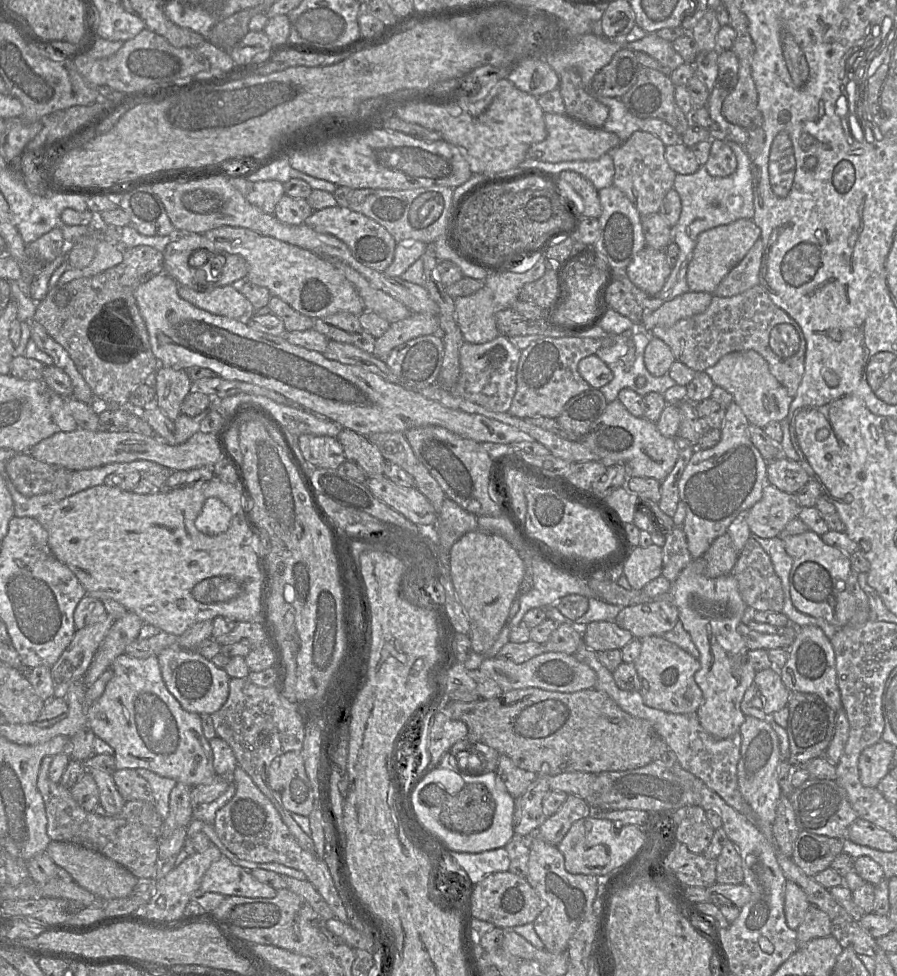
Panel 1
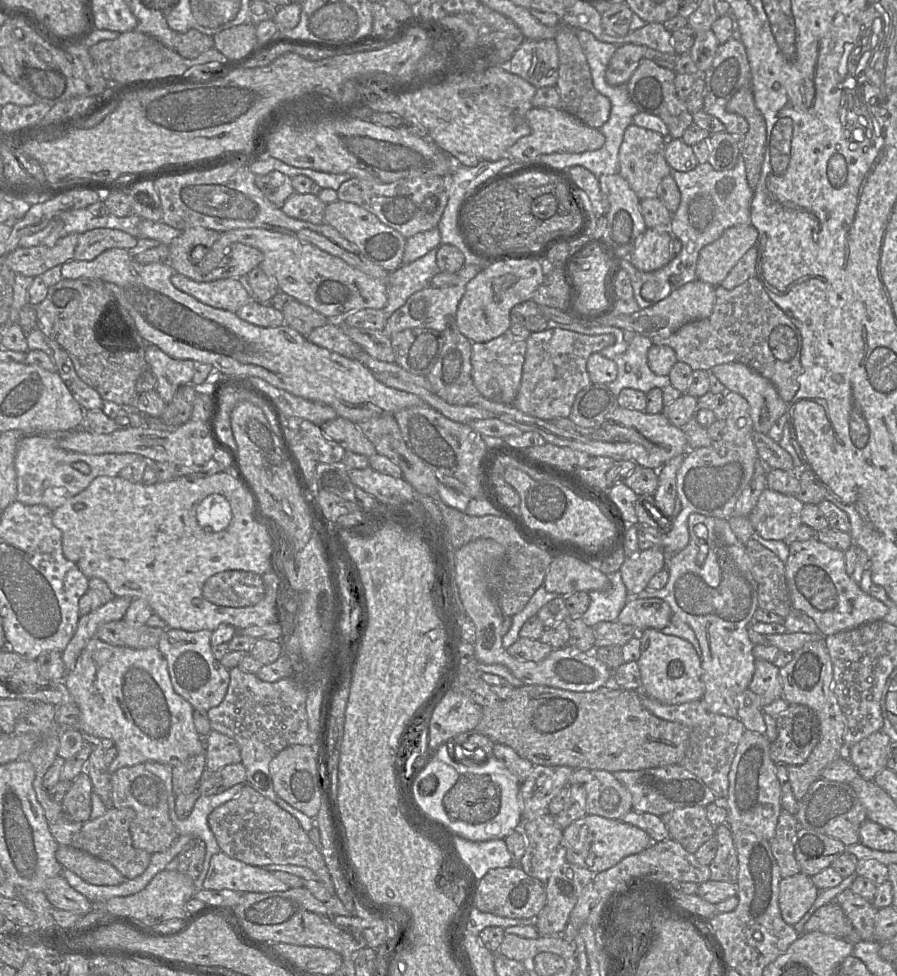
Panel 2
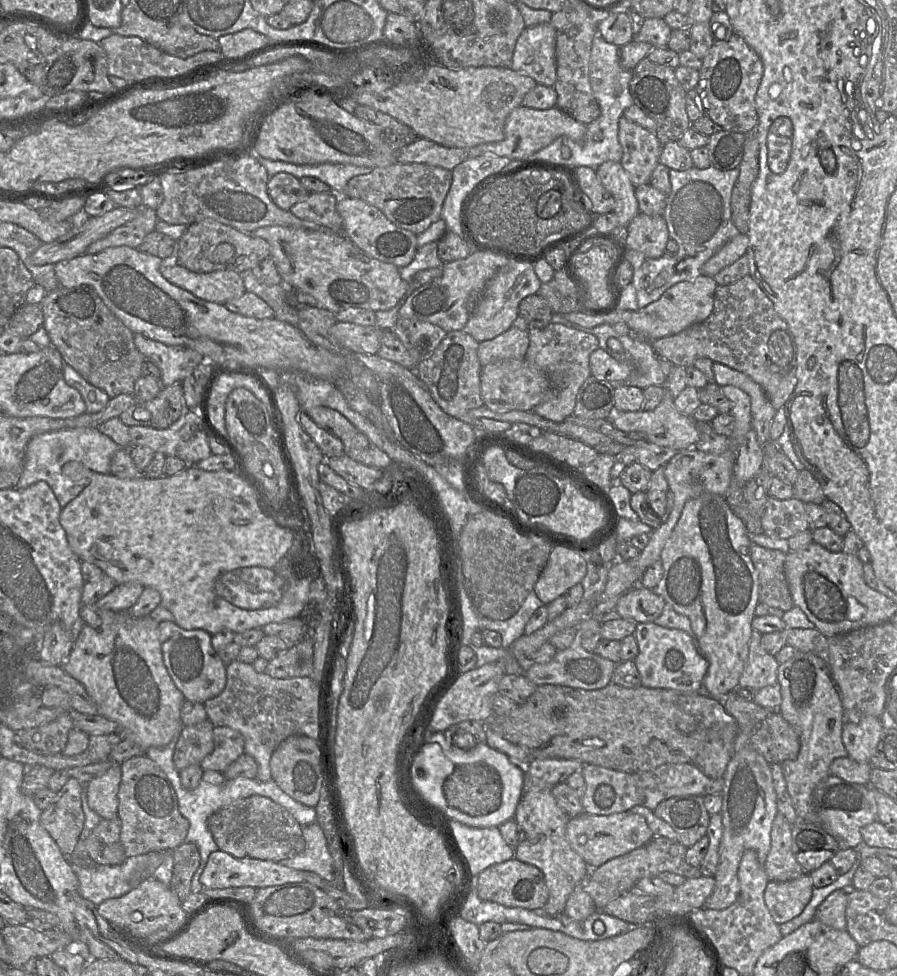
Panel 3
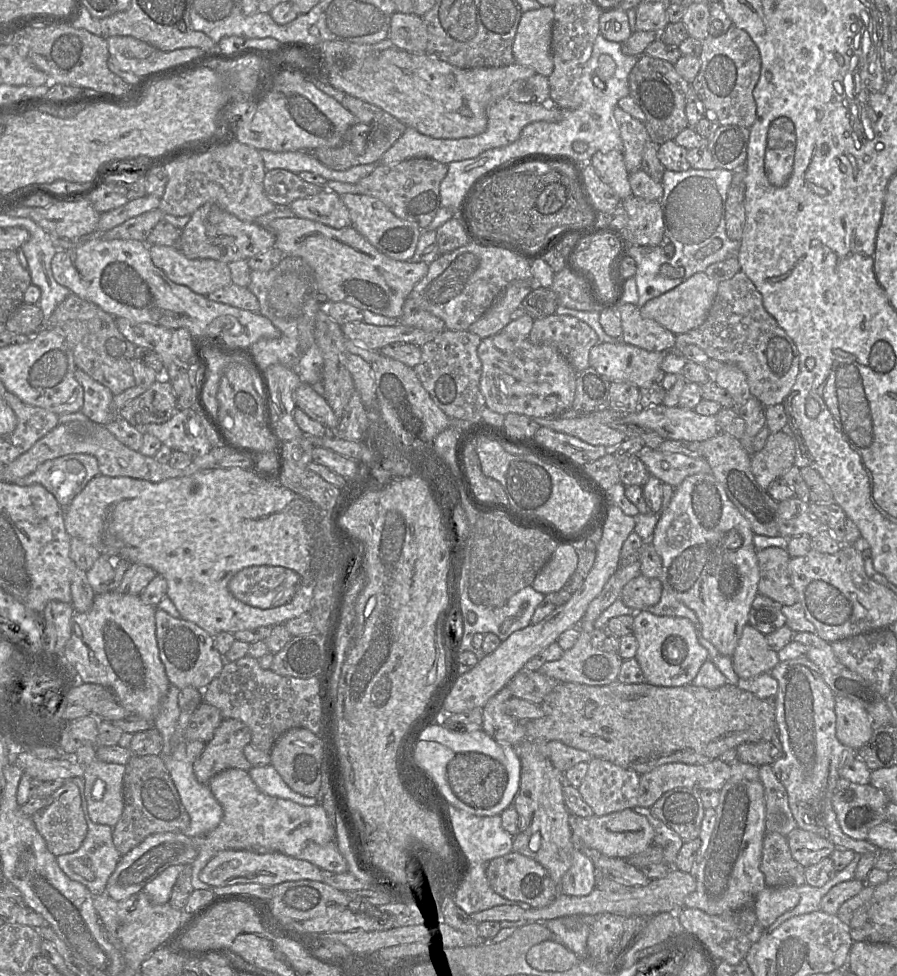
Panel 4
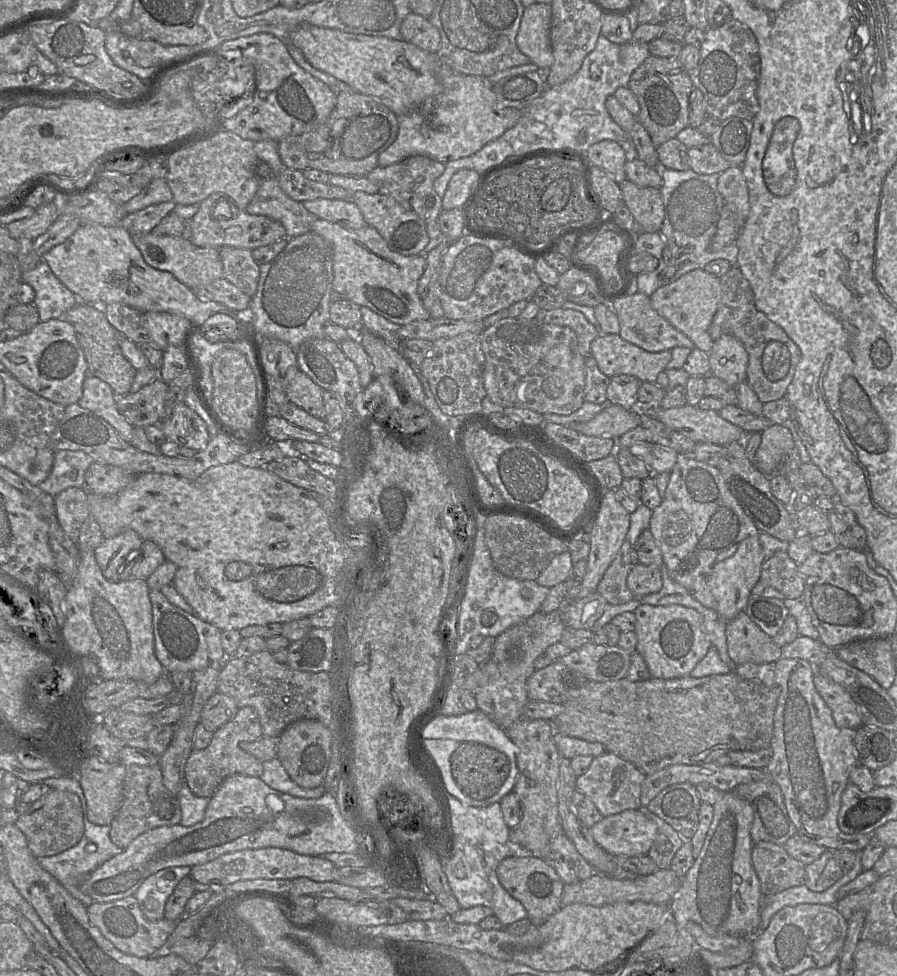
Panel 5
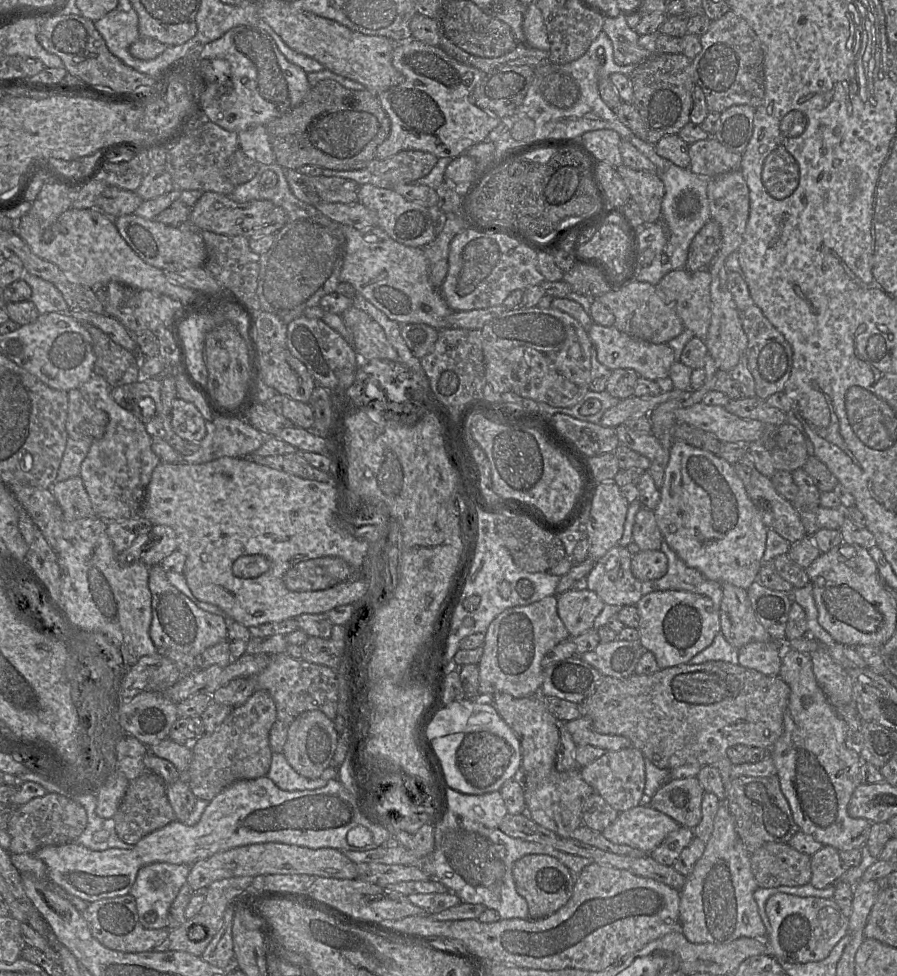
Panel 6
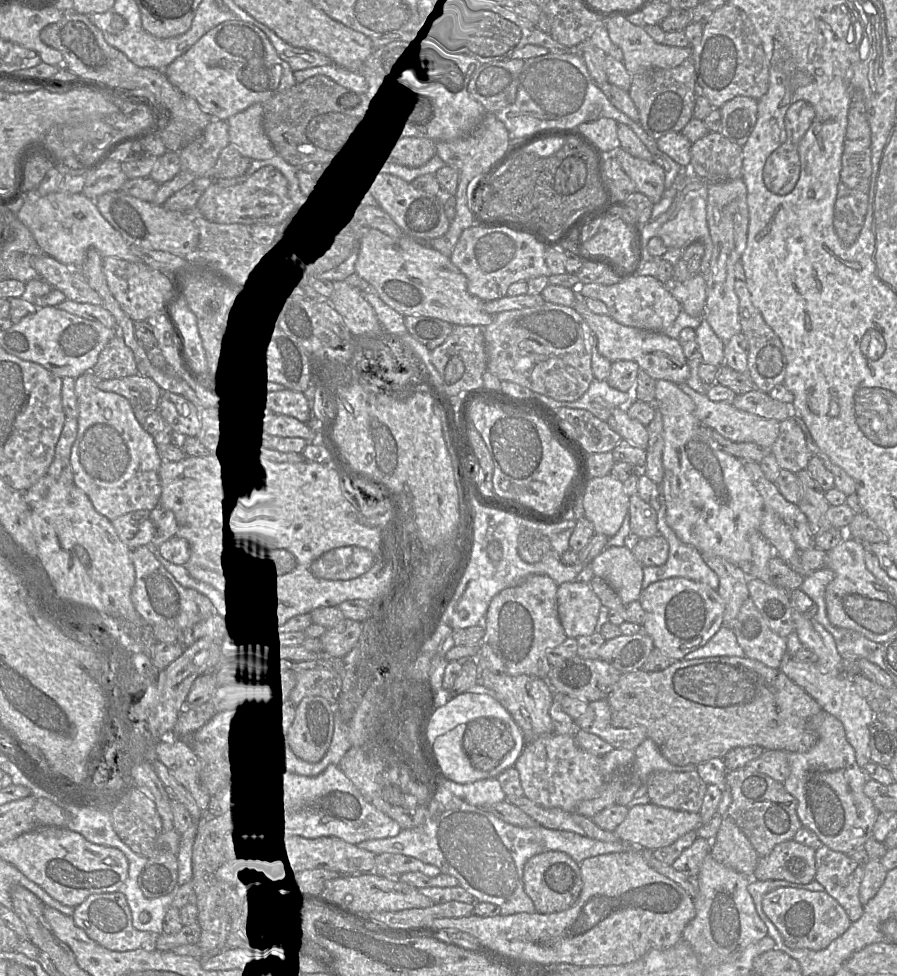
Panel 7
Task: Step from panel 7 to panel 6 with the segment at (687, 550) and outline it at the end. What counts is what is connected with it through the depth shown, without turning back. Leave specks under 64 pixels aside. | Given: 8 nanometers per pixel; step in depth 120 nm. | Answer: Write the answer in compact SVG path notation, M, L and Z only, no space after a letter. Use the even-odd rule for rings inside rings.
M662 537L660 550L666 555L668 568L666 574L655 580L642 582L642 596L655 591L688 591L710 598L716 607L722 600L721 583L706 578L700 571L689 567L668 546Z

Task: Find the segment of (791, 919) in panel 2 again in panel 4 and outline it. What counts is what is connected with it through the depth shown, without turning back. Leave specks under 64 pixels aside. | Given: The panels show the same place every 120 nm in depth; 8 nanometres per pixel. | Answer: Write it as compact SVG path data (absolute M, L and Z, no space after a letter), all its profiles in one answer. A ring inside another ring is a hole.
M797 886L765 887L753 902L759 923L767 929L787 911L795 908L800 901Z

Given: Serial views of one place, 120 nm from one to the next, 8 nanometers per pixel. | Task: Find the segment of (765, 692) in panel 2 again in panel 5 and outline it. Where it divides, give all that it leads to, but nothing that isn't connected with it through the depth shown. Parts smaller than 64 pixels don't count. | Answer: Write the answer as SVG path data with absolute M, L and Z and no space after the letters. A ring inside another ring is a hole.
M740 612L726 623L727 649L735 665L743 663L774 664L782 657L781 647L746 614Z

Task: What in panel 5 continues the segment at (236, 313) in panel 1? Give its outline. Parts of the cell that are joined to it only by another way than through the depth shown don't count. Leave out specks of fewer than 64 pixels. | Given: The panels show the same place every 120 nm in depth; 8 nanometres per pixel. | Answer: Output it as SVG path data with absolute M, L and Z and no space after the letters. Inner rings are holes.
M152 232L132 234L131 236L148 265L161 271L170 272L190 289L205 286L223 277L223 265L217 248L198 247L186 236L163 236L155 235Z

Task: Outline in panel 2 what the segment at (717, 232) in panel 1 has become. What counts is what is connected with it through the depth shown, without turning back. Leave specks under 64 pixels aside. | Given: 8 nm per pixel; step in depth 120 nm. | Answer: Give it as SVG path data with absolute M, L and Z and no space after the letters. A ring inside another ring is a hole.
M751 224L726 229L716 241L701 249L696 265L697 279L720 286L744 254L756 246L757 239L758 231Z

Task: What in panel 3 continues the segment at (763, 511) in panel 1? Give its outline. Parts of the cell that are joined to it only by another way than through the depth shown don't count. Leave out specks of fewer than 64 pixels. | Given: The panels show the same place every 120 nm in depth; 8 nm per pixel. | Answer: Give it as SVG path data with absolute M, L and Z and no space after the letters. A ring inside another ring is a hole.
M770 497L761 517L763 534L786 539L810 529L805 503L796 497L779 500Z

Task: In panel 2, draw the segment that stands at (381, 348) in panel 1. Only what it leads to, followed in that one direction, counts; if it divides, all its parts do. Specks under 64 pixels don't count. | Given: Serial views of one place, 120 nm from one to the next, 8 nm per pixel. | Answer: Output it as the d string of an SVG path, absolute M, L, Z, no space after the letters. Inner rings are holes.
M465 264L457 272L458 282L453 286L435 287L429 285L412 294L405 304L396 310L386 321L382 332L388 338L393 334L408 328L426 328L433 329L442 333L448 323L454 319L458 305L465 293L466 285L481 271L478 265Z

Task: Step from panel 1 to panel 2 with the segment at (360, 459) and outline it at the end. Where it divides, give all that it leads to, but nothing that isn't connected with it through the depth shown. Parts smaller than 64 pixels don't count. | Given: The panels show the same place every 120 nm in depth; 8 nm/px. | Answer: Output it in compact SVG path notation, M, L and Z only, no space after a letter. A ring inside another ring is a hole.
M343 417L327 421L320 426L323 434L340 444L345 450L370 458L377 454L374 445L361 432L357 425Z

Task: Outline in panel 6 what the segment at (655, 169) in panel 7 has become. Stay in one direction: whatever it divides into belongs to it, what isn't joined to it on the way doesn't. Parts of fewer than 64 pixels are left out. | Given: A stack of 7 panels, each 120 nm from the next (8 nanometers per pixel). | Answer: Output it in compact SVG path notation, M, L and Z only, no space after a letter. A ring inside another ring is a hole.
M624 164L616 169L628 189L630 198L639 206L644 224L661 221L664 197L661 174L633 170Z

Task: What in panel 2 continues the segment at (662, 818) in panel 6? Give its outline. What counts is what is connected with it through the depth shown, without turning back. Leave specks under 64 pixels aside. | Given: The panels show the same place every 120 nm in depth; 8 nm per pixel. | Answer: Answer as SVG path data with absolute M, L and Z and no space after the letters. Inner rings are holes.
M586 814L563 830L563 846L567 861L594 873L615 866L623 858L641 852L651 843L650 836L639 827L620 819L607 819L598 815Z

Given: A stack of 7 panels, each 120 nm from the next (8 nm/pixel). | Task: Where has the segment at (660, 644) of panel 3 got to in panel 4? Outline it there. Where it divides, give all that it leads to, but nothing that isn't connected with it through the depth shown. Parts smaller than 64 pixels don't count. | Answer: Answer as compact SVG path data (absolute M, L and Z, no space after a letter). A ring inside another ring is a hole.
M647 610L634 615L638 646L636 660L645 682L655 686L675 687L691 684L700 667L709 659L708 651L698 641L698 626L687 618L657 616Z

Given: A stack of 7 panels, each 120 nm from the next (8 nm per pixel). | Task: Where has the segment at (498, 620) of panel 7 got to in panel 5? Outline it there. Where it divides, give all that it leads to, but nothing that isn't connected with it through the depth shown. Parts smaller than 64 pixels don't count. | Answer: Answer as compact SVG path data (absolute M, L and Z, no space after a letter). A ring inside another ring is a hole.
M560 610L551 613L537 611L523 622L511 626L494 639L490 659L497 664L499 677L482 687L475 694L475 699L478 709L500 728L507 730L516 721L524 718L523 710L529 701L526 682L535 671L534 661L549 646L560 641L564 627Z

